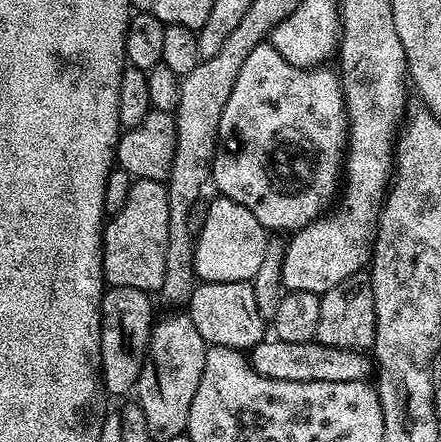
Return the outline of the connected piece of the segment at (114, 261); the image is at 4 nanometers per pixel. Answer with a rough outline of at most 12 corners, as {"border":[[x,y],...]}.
{"border":[[134,179],[102,228],[110,287],[161,292],[168,193]]}

